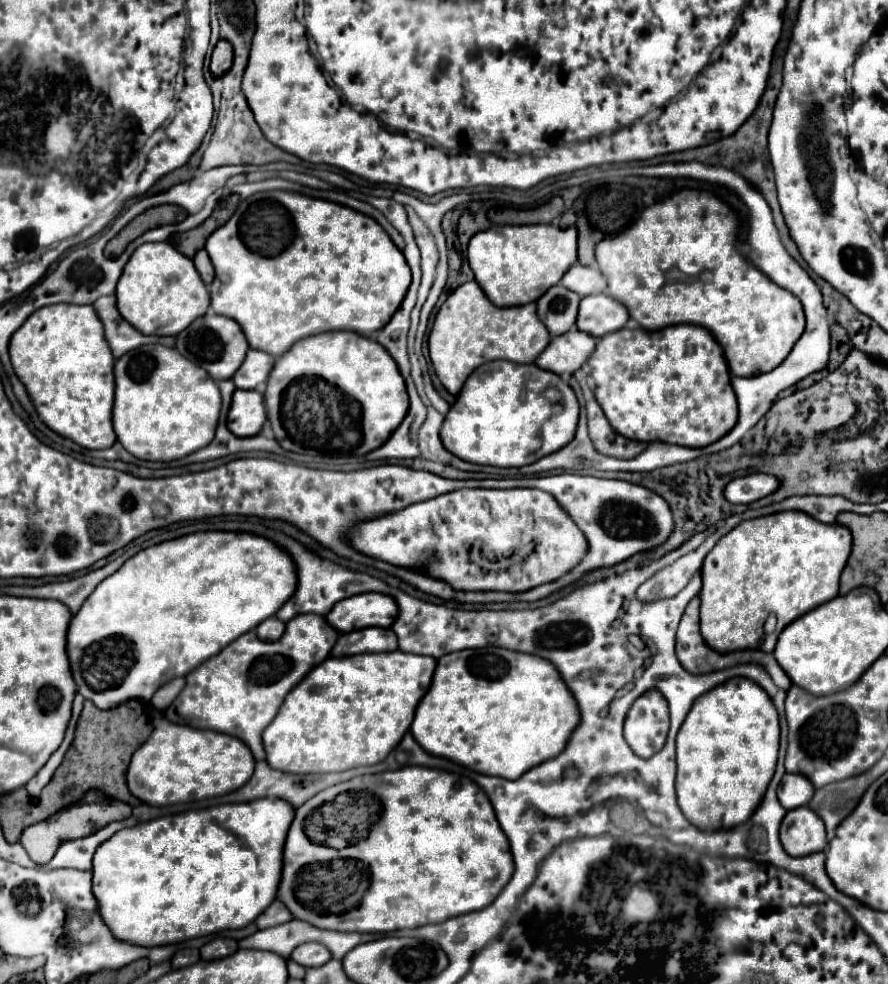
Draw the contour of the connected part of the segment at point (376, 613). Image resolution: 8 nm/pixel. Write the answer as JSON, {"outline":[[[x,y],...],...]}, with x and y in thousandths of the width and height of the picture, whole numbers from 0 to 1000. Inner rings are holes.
{"outline":[[[411,602],[389,608],[375,616],[368,630],[380,642],[395,642],[398,638],[429,636],[440,638],[447,628],[447,612],[429,602]]]}

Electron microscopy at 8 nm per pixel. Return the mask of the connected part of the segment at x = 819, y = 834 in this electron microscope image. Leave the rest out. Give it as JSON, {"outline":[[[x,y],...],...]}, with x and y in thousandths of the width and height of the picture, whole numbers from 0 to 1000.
{"outline":[[[909,819],[893,821],[880,835],[880,858],[891,870],[907,870],[927,864],[931,858],[927,833]]]}

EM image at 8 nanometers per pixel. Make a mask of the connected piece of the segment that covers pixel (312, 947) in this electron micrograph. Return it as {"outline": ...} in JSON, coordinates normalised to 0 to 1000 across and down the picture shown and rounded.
{"outline":[[[343,957],[343,959],[339,959],[330,965],[328,974],[332,978],[337,978],[339,982],[343,982],[343,984],[364,982],[366,978],[373,976],[373,967],[368,965],[368,961],[364,961],[359,957]]]}

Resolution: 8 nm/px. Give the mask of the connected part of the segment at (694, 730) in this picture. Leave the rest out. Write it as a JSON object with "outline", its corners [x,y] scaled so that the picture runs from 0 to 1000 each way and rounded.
{"outline":[[[823,689],[789,705],[762,746],[762,815],[789,843],[823,841],[850,825],[873,787],[877,730],[864,703],[843,689]]]}

